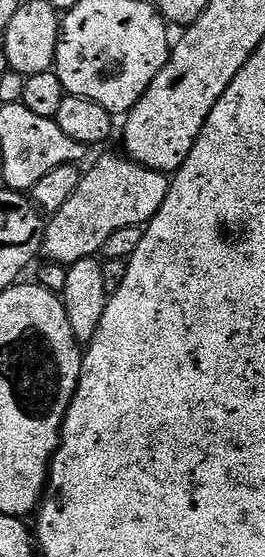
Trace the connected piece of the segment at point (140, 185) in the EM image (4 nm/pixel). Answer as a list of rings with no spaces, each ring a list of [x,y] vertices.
[[[123,154],[102,156],[89,171],[85,170],[81,174],[78,189],[74,189],[74,197],[70,197],[70,201],[66,201],[66,205],[62,205],[62,209],[58,209],[58,213],[54,213],[47,220],[44,228],[43,258],[53,263],[71,265],[99,256],[106,240],[113,233],[118,233],[118,229],[144,227],[156,216],[158,209],[162,209],[162,201],[166,201],[169,182],[169,176],[165,172],[143,167]]]

